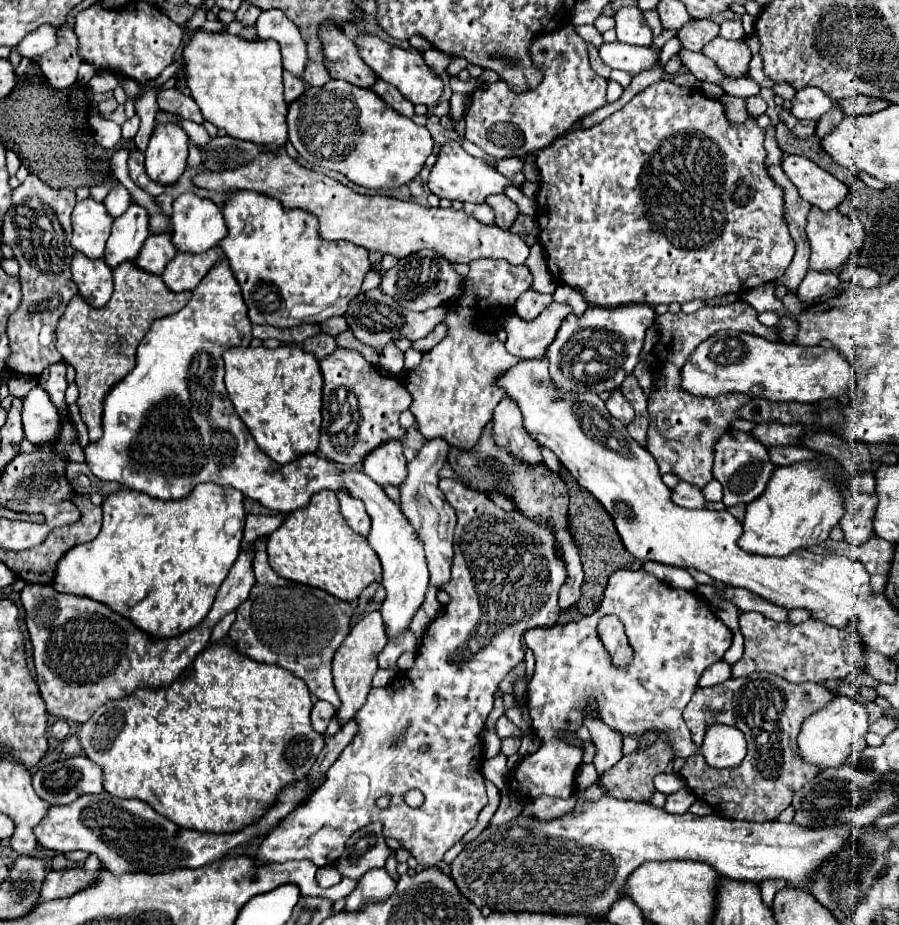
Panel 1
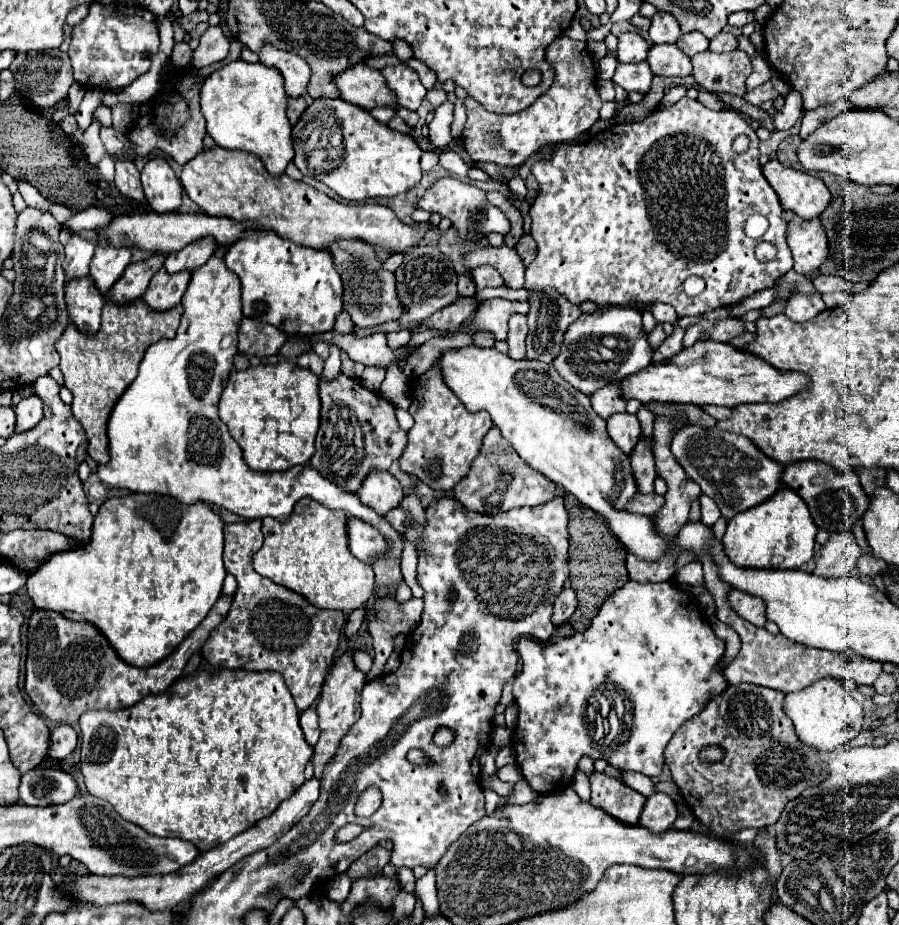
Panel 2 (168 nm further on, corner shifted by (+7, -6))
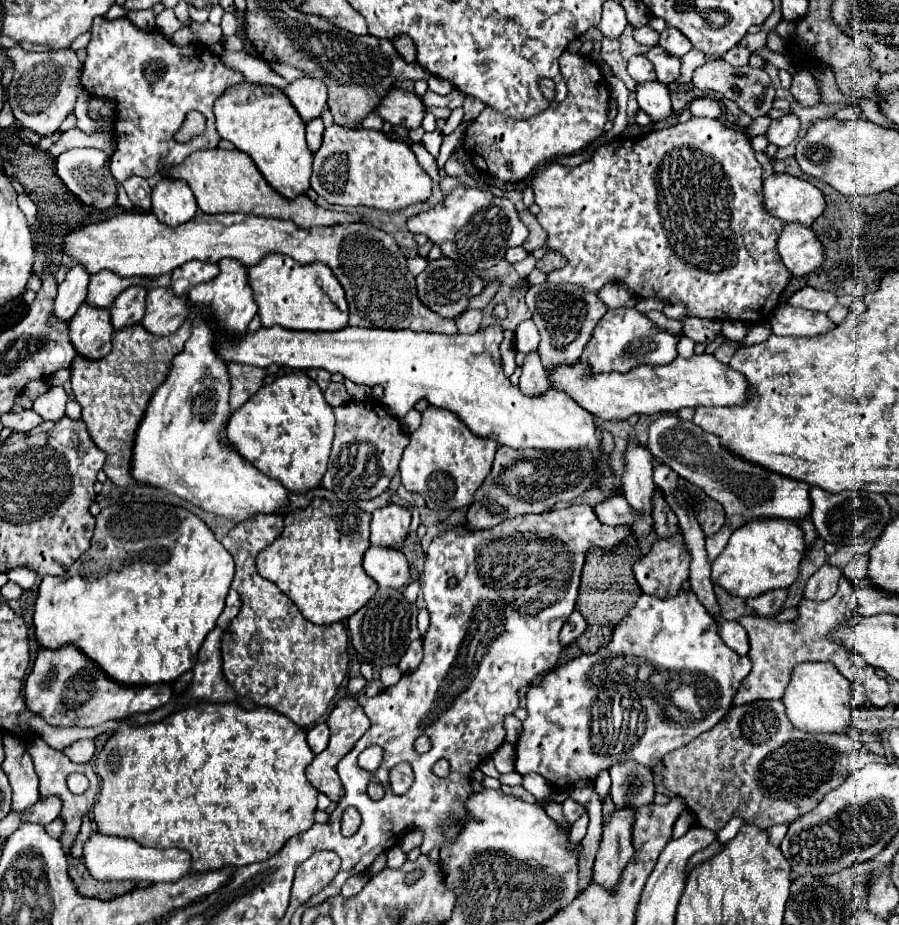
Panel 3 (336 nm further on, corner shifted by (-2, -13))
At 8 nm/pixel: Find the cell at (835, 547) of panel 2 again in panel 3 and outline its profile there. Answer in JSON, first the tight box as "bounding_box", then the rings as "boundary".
{"bounding_box":[804,565,842,601],"boundary":[[[824,565],[820,567],[806,583],[804,589],[804,599],[810,601],[826,601],[830,599],[836,591],[838,591],[838,579],[842,577],[842,569],[832,567],[832,565]]]}

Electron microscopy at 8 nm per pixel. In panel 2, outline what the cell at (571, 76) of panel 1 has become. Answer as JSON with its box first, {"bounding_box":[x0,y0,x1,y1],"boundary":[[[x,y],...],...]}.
{"bounding_box":[461,36,603,166],"boundary":[[[559,36],[549,44],[545,58],[547,64],[555,70],[555,80],[551,88],[543,96],[539,96],[529,108],[517,114],[503,116],[487,112],[475,98],[465,98],[467,122],[461,140],[473,162],[521,166],[541,148],[559,142],[571,142],[597,122],[603,100],[599,98],[595,86],[597,72],[595,72],[595,62],[587,52],[587,44],[571,40],[569,36]]]}

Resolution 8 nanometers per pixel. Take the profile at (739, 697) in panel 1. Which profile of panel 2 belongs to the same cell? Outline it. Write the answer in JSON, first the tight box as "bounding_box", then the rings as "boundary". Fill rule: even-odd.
{"bounding_box":[665,684,829,838],"boundary":[[[729,684],[719,696],[711,698],[699,716],[687,720],[687,724],[683,724],[683,728],[671,738],[665,750],[665,762],[671,768],[673,780],[695,818],[715,836],[729,838],[745,828],[765,828],[775,824],[789,800],[797,798],[805,788],[823,782],[829,774],[829,764],[817,762],[819,754],[797,738],[791,718],[783,712],[783,700],[785,694],[779,690],[755,684]],[[707,744],[719,744],[727,752],[725,760],[711,766],[703,762],[699,752]]]}

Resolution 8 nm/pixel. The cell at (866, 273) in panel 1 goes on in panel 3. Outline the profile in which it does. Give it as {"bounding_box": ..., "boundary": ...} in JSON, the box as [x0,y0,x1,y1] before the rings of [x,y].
{"bounding_box":[790,287,836,311],"boundary":[[[804,287],[790,297],[790,305],[816,309],[816,311],[830,311],[836,305],[836,297],[832,293],[818,291],[814,287]]]}

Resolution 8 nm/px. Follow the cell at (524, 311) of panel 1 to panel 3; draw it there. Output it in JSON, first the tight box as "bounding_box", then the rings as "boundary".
{"bounding_box":[520,353,548,397],"boundary":[[[528,353],[526,361],[522,365],[522,377],[520,377],[520,391],[524,391],[524,395],[528,397],[540,397],[544,395],[544,391],[548,391],[548,373],[540,363],[538,353]]]}

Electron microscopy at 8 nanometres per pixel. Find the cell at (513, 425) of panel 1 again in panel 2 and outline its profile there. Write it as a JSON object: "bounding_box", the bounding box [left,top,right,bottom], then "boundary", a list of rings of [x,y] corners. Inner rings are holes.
{"bounding_box":[455,428,555,514],"boundary":[[[491,428],[485,438],[491,438],[493,442],[487,442],[479,456],[473,460],[469,474],[455,486],[455,498],[469,510],[481,512],[481,514],[497,514],[507,512],[521,506],[537,506],[545,504],[555,496],[555,486],[547,476],[543,476],[539,470],[533,470],[529,464],[525,464],[517,452],[503,440],[501,432]],[[503,476],[511,476],[511,480],[503,480]]]}

